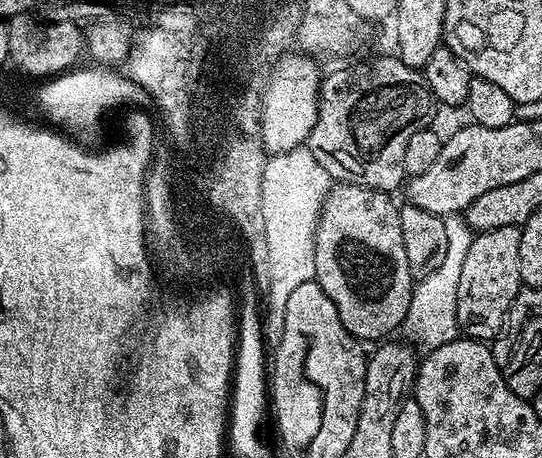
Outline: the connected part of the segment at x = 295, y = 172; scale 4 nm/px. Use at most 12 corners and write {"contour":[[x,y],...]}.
{"contour":[[307,145],[262,172],[264,341],[316,277],[316,221],[334,179]]}

